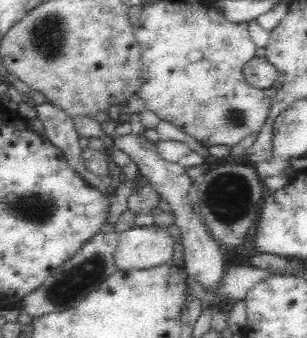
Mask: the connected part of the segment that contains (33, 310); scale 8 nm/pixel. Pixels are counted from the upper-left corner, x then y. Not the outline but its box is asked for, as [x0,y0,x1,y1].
[22,232,119,318]

